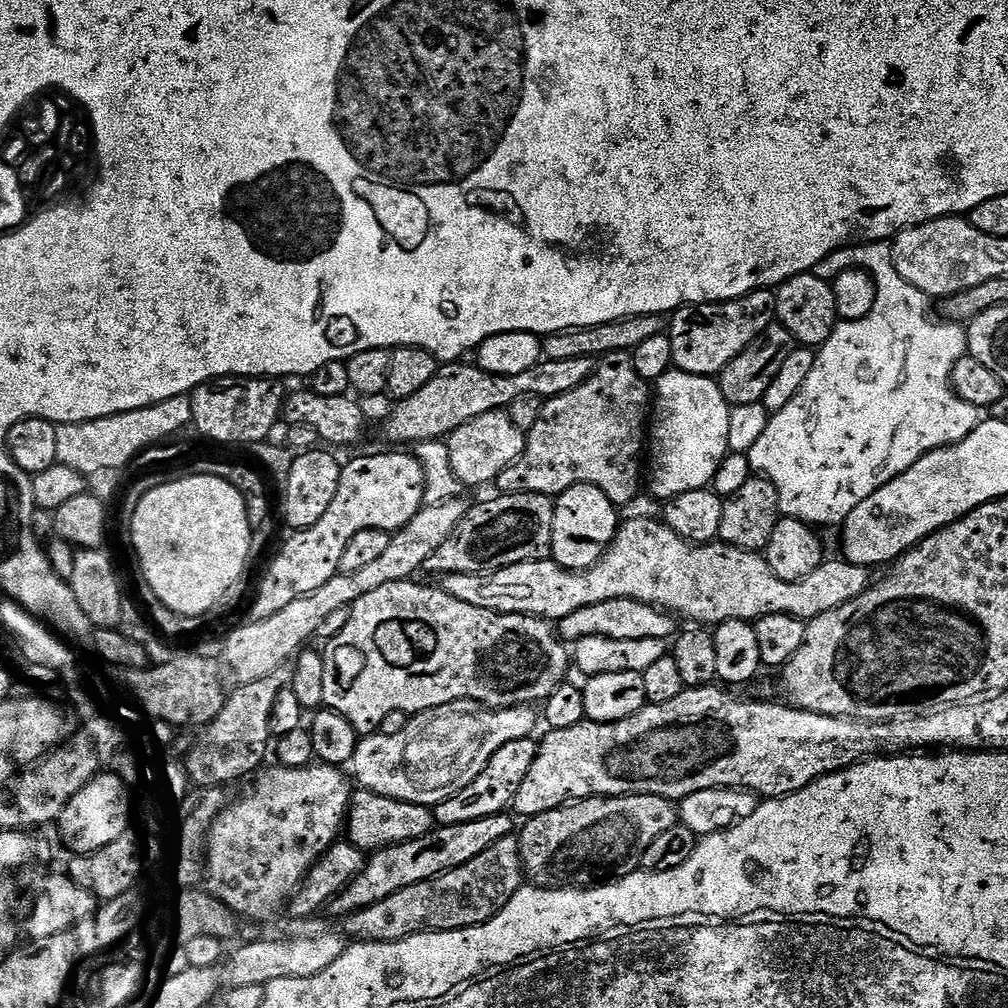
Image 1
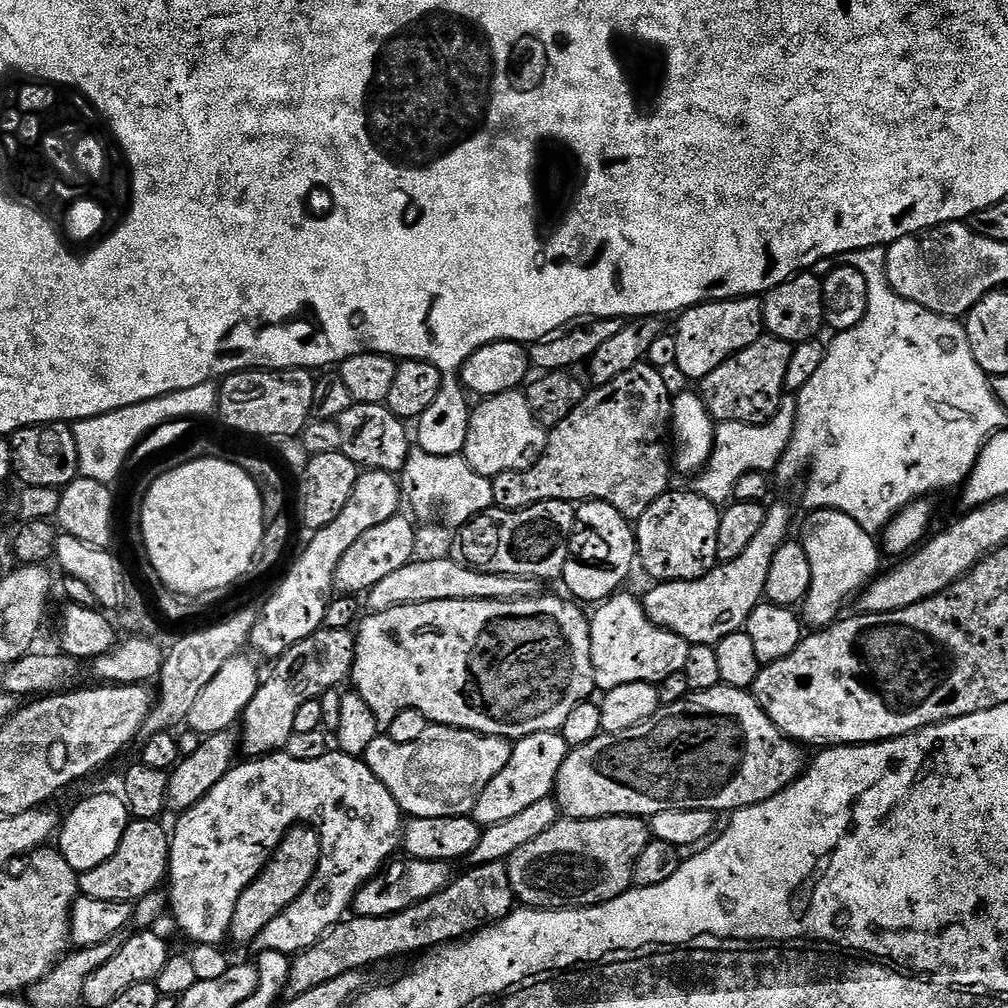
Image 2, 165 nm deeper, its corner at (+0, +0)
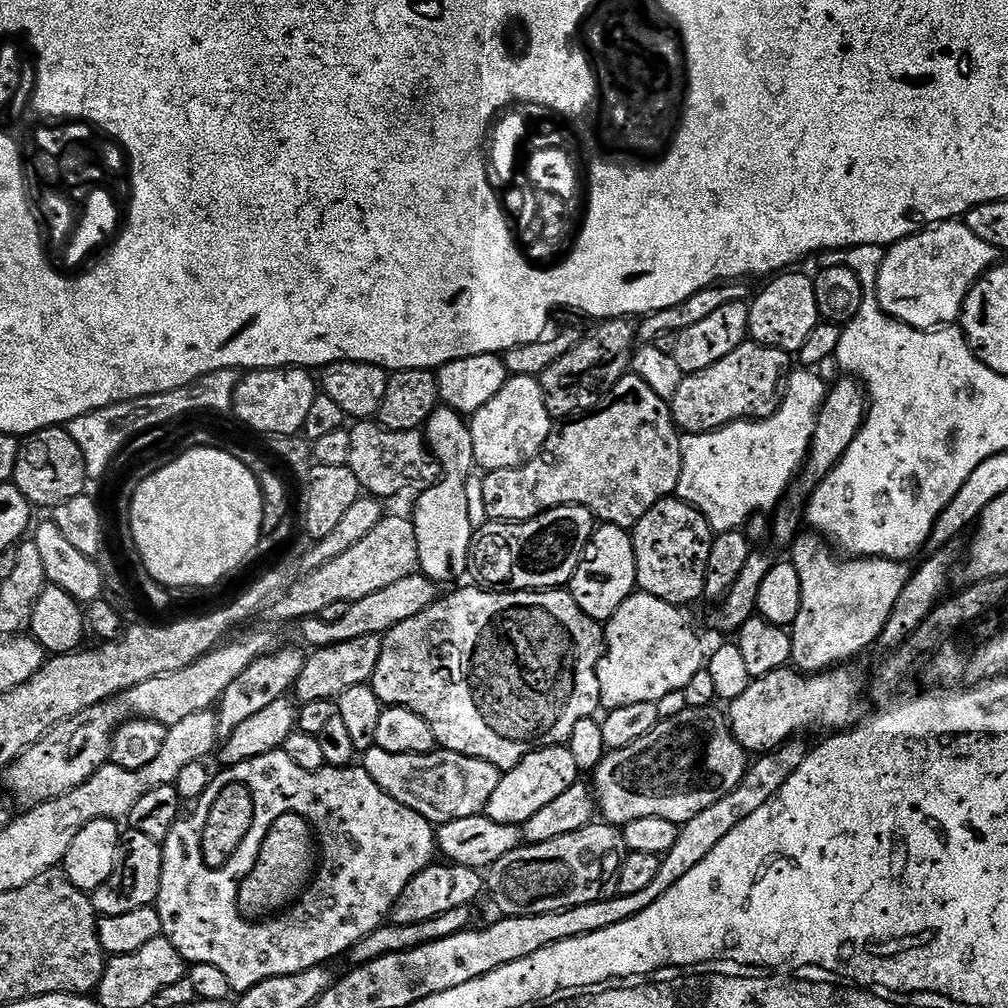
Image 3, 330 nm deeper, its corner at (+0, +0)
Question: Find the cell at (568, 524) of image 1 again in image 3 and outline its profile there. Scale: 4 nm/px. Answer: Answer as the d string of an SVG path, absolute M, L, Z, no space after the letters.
M606 523L597 527L586 546L578 570L572 576L570 591L580 609L597 622L607 622L618 606L622 606L622 602L637 591L636 559L629 529Z

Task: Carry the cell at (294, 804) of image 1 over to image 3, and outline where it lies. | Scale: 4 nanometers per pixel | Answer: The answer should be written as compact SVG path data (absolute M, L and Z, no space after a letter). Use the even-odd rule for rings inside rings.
M277 750L270 754L262 754L258 758L250 758L241 764L233 764L220 771L224 772L219 773L217 771L213 775L211 782L206 786L205 792L200 795L200 799L195 801L193 808L196 809L189 816L187 813L183 818L177 820L168 837L162 842L164 850L162 854L162 886L158 890L158 898L154 907L162 922L164 939L172 943L174 950L178 950L178 954L182 954L184 961L189 965L209 964L210 966L218 966L218 970L222 970L222 974L226 974L233 993L249 992L251 988L258 986L258 982L263 980L269 980L275 976L289 976L290 974L305 972L311 968L327 965L329 963L327 960L332 960L335 956L342 955L343 952L344 955L351 953L352 948L359 940L369 936L375 928L381 927L389 919L394 902L398 902L398 894L402 894L402 890L406 890L410 878L414 878L423 868L427 868L429 864L437 859L436 828L432 821L427 820L422 814L410 810L410 806L398 802L389 792L382 790L382 786L378 786L378 782L374 782L374 778L370 778L370 774L362 766L349 766L346 768L325 766L318 769L317 772L311 772L310 770L302 770L302 766L297 766L290 759L290 754ZM232 784L244 784L244 788L248 788L248 804L256 804L256 812L246 821L246 827L243 829L244 844L238 844L234 850L236 860L232 860L232 864L228 864L228 868L224 868L223 872L208 872L208 864L204 864L204 860L200 860L200 848L196 848L196 844L200 844L200 828L204 828L204 824L208 824L208 828L216 828L216 816L236 816L236 812L232 808L212 808L212 800L232 800L235 798L236 792L232 792ZM287 812L296 812L298 815L304 816L314 829L315 835L318 837L318 867L315 869L311 883L308 884L299 899L287 911L277 915L275 919L268 918L263 922L246 922L238 909L240 881L250 874L250 870L254 869L255 860L259 856L259 848L262 846L267 832L274 825L275 819Z

